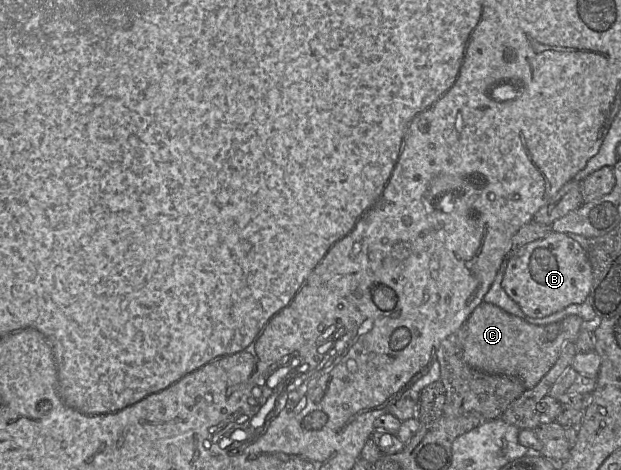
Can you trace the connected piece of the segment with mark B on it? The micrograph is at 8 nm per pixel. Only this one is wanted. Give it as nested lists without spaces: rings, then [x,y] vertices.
[[[550,232],[522,247],[507,263],[502,288],[529,317],[541,318],[563,310],[571,304],[583,303],[590,294],[593,281],[592,266],[583,247],[566,233]]]

